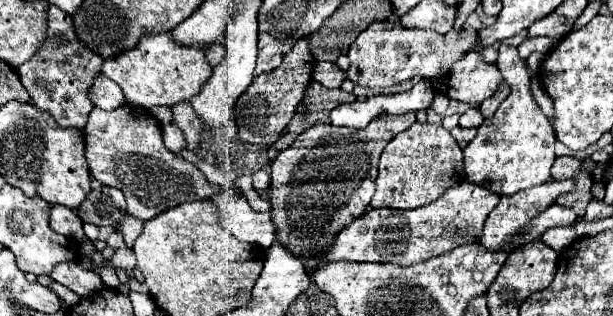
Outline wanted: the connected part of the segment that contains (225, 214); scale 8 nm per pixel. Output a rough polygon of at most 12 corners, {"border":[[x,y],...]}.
{"border":[[219,194],[213,204],[221,226],[263,250],[275,240],[269,214],[245,196]]}

